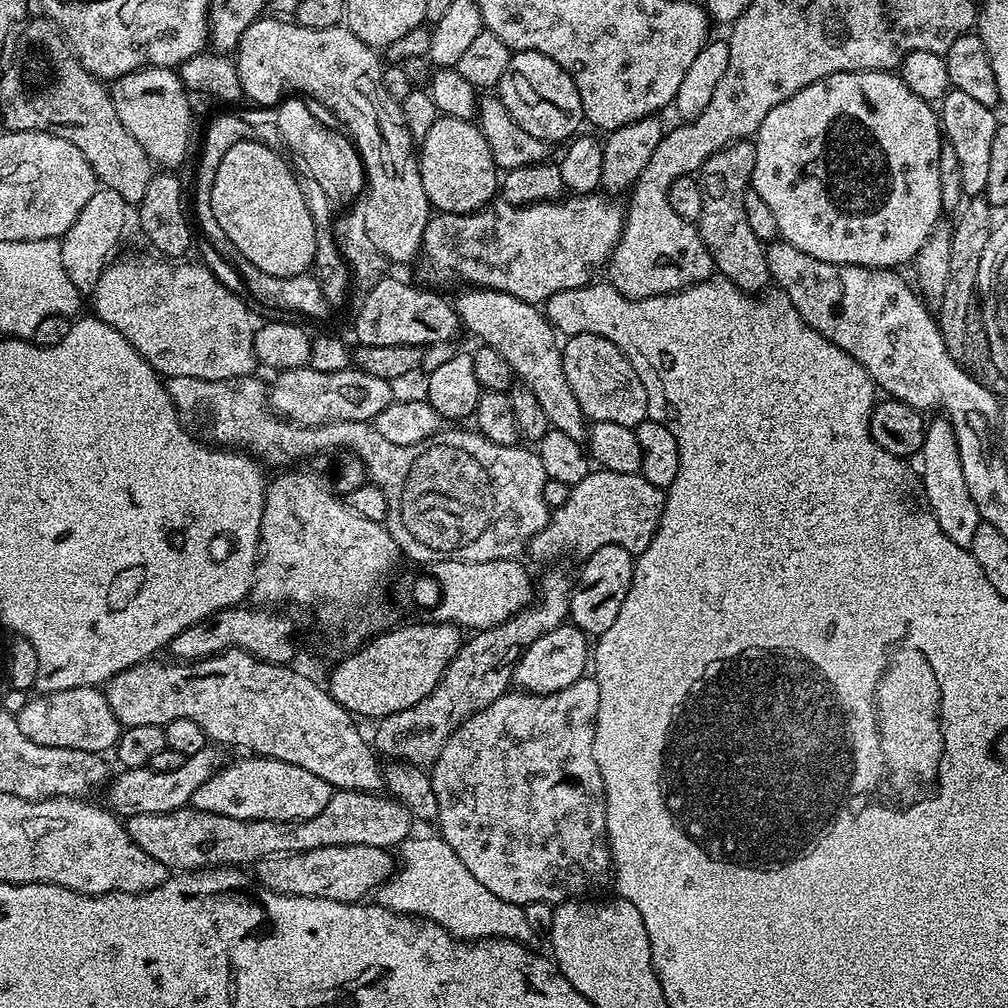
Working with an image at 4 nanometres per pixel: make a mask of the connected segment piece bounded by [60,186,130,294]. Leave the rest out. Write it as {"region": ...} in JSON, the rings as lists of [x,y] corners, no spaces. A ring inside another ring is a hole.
{"region":[[[103,186],[97,187],[96,192],[82,206],[82,214],[74,220],[70,230],[64,233],[60,240],[62,250],[62,266],[66,266],[66,274],[70,274],[70,282],[82,294],[91,294],[98,278],[104,273],[113,259],[112,251],[116,248],[116,243],[124,236],[124,227],[128,224],[128,212],[130,206],[118,190],[110,190]]]}

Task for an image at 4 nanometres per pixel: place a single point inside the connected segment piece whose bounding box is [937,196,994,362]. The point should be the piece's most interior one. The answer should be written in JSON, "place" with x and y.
{"place":[969,238]}

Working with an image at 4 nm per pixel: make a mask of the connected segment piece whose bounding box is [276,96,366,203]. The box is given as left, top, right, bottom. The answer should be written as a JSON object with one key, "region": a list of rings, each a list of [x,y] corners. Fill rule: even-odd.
{"region":[[[298,96],[287,97],[277,107],[276,120],[287,146],[308,165],[308,170],[319,188],[334,202],[353,203],[366,186],[364,164],[351,139],[337,129],[322,124],[308,108],[309,103]]]}

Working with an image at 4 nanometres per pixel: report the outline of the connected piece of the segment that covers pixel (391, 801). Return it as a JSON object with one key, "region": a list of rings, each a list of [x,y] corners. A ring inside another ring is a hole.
{"region":[[[333,791],[322,814],[305,820],[247,820],[230,818],[194,807],[162,814],[129,816],[126,827],[130,838],[150,858],[172,870],[199,870],[209,866],[252,866],[268,856],[318,850],[322,846],[378,846],[395,849],[413,835],[414,819],[408,808],[391,794]]]}

